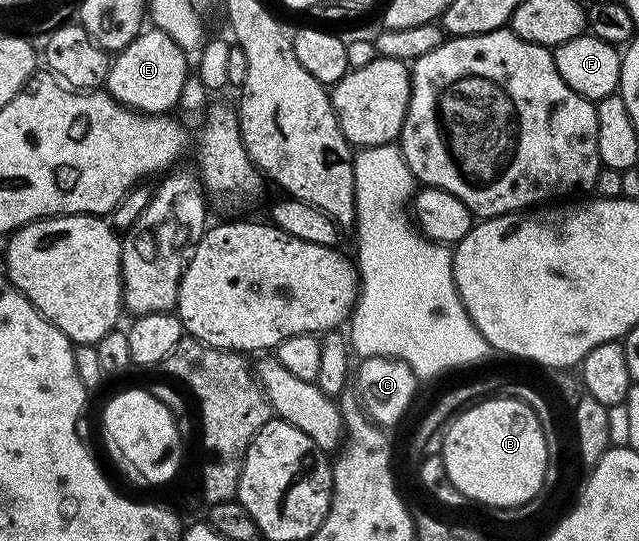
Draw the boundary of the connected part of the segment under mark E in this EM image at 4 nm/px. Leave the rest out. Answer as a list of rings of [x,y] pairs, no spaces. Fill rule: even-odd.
[[[149,26],[139,33],[122,52],[112,57],[104,87],[126,108],[134,112],[169,114],[180,105],[183,82],[191,75],[187,53],[163,30]]]

